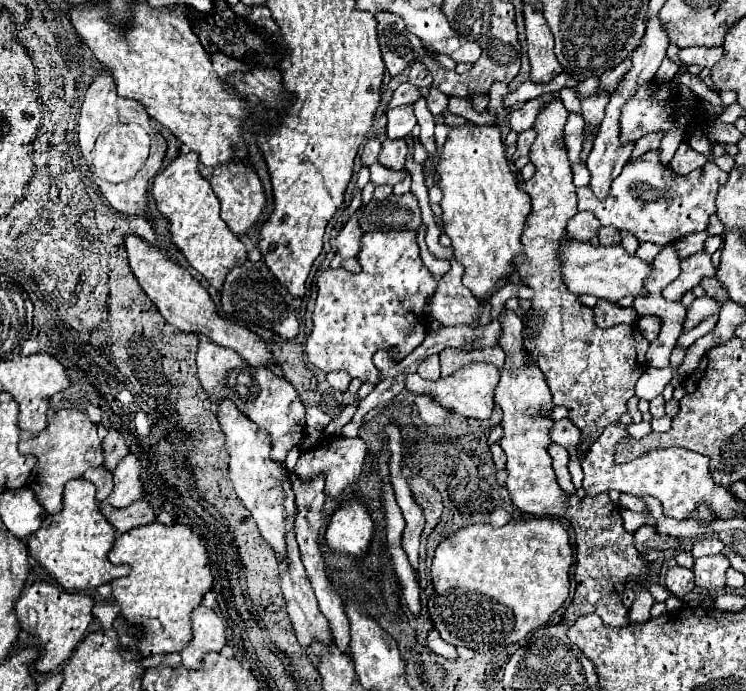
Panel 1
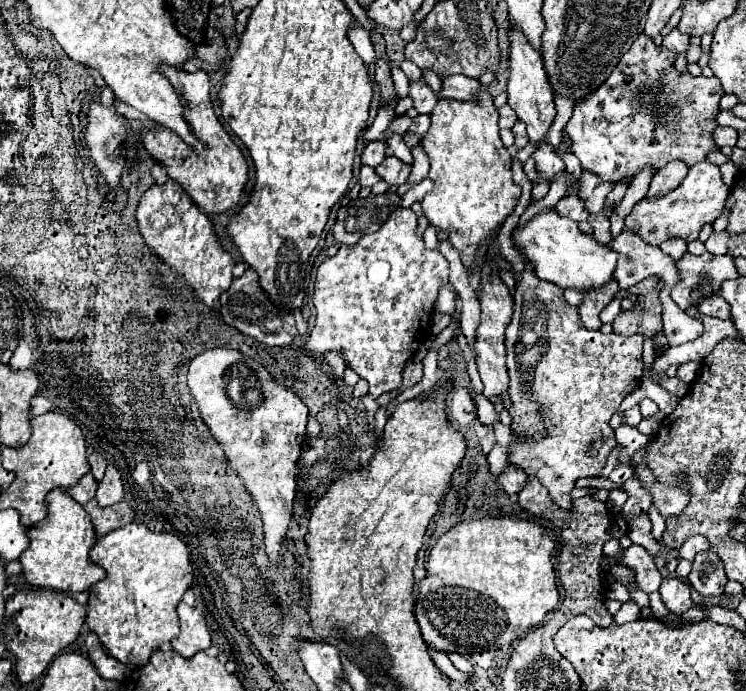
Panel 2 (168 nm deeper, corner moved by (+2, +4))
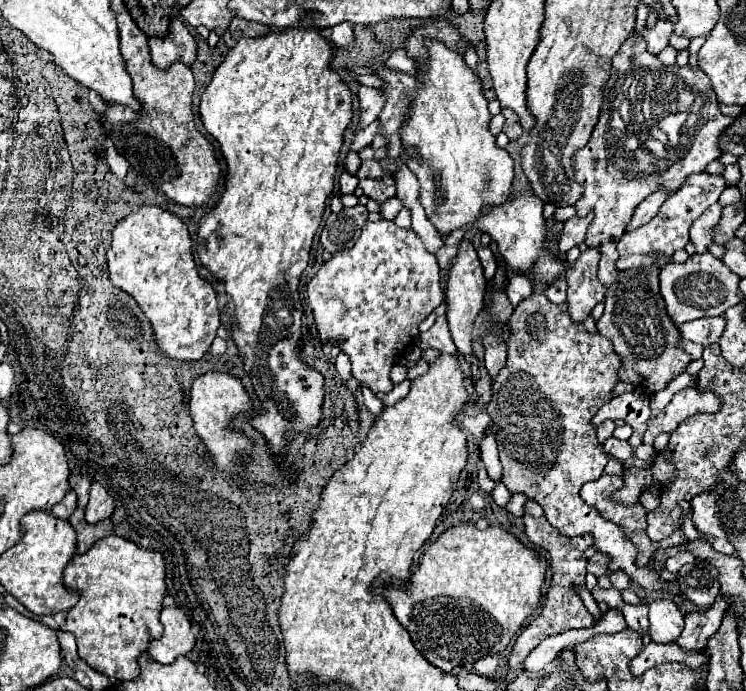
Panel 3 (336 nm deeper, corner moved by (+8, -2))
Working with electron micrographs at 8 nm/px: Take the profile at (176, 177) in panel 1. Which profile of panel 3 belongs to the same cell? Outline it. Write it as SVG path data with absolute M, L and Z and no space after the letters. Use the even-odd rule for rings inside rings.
M142 205L124 217L108 249L110 281L130 293L154 327L160 349L180 361L200 359L220 327L220 309L212 283L200 277L188 227L178 215L158 205Z

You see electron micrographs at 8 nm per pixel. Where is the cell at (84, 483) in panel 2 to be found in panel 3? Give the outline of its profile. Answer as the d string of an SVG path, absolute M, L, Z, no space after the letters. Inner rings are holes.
M68 491L66 497L52 507L52 513L54 513L56 517L60 517L60 519L68 519L68 517L76 511L76 507L78 507L76 501L78 501L78 497L74 495L74 491Z

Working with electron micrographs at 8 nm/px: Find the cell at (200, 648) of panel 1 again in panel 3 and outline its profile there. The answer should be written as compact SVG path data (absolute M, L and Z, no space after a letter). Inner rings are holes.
M164 607L160 621L164 623L164 635L158 641L150 643L148 653L160 663L174 663L176 657L188 655L194 649L196 637L192 635L190 621L182 613L182 609Z

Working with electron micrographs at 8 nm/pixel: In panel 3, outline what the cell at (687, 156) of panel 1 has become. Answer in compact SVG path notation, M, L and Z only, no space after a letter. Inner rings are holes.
M656 191L654 195L646 197L646 199L636 207L636 211L634 211L630 223L626 225L626 231L632 231L632 229L636 229L636 227L648 223L648 221L658 213L658 207L662 207L662 203L666 201L666 197L668 197L666 191Z

